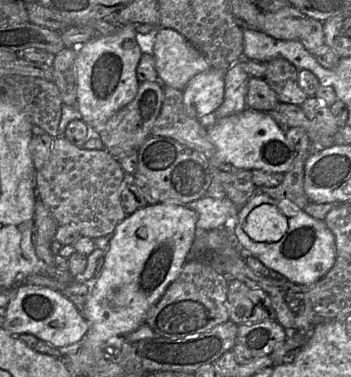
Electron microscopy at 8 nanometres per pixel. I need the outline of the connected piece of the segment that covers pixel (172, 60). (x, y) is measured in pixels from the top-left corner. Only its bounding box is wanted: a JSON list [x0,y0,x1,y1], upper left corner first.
[152,28,211,91]

